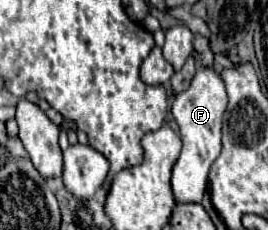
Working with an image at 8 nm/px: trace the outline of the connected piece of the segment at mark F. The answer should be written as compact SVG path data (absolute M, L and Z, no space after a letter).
M197 69L191 85L175 95L171 113L179 125L183 149L173 165L171 187L177 203L201 203L207 189L207 175L221 153L221 121L227 107L225 83L215 69Z

